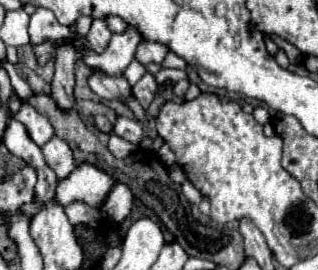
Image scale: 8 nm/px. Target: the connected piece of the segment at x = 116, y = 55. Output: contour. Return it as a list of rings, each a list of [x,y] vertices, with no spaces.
[[[127,25],[127,29],[123,33],[115,33],[109,41],[109,47],[105,49],[103,55],[97,53],[89,53],[85,49],[85,39],[79,37],[75,41],[77,47],[81,47],[83,53],[83,63],[87,67],[99,67],[103,73],[121,73],[125,71],[125,67],[133,61],[135,49],[137,45],[143,41],[143,35],[139,33],[137,27]]]

